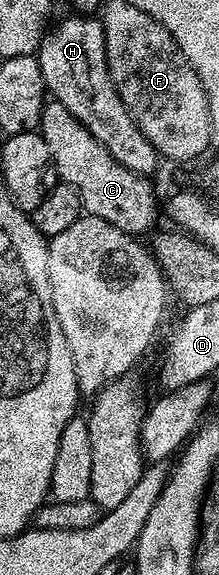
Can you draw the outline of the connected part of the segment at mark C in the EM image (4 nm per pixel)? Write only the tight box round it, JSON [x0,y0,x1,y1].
[37,100,161,236]

